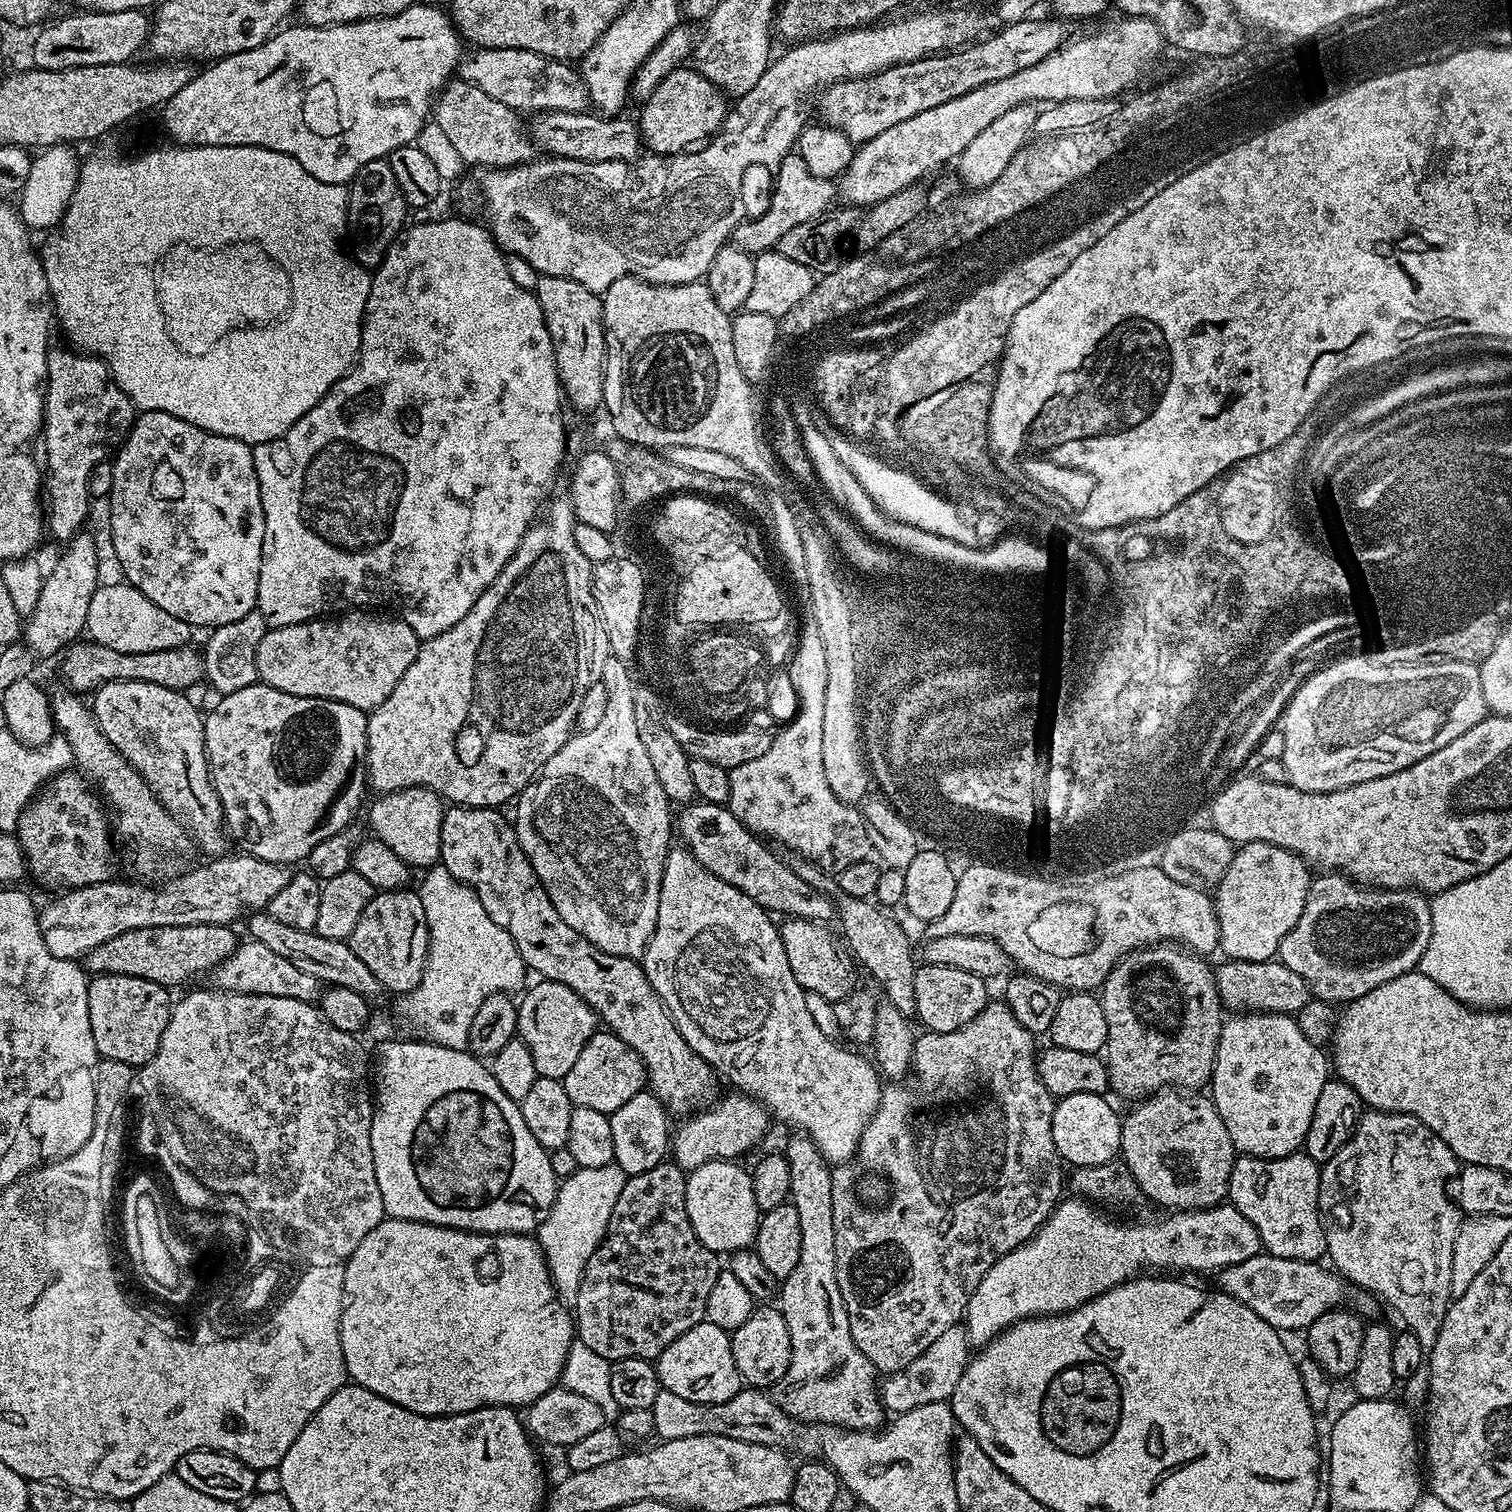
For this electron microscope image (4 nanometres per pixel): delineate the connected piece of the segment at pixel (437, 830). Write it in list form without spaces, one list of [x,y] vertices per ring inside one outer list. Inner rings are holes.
[[[399,788],[397,792],[385,792],[375,797],[368,812],[371,835],[386,842],[402,862],[413,869],[427,870],[440,864],[442,818],[446,811],[445,801],[433,788]]]

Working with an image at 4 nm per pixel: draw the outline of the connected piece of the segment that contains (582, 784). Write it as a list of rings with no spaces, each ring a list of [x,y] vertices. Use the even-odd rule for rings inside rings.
[[[609,654],[606,658],[606,666],[602,666],[602,674],[599,678],[599,683],[606,686],[606,711],[603,714],[602,723],[594,730],[576,732],[564,743],[562,750],[558,750],[558,754],[554,754],[554,758],[550,758],[550,762],[546,762],[546,766],[542,766],[542,770],[536,775],[535,780],[525,786],[514,804],[516,807],[514,827],[519,845],[522,846],[523,853],[526,854],[535,876],[546,890],[555,910],[565,919],[566,924],[577,930],[588,941],[594,942],[600,950],[614,954],[615,957],[629,957],[637,961],[643,957],[649,940],[653,936],[654,926],[657,925],[662,874],[665,870],[666,854],[672,846],[670,838],[674,836],[674,808],[666,798],[666,790],[662,790],[662,785],[658,783],[658,777],[654,775],[654,765],[650,763],[650,757],[646,754],[646,749],[643,748],[642,741],[638,738],[637,704],[634,702],[636,691],[634,683],[632,684],[632,676],[628,671],[630,671],[629,665]]]

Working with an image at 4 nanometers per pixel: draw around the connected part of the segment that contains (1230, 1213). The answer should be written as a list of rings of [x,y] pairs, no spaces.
[[[1083,1198],[1071,1199],[1061,1199],[1052,1215],[1025,1244],[997,1255],[994,1266],[990,1266],[982,1282],[978,1282],[978,1290],[974,1290],[962,1321],[973,1349],[983,1348],[998,1333],[1019,1320],[1029,1320],[1031,1316],[1055,1316],[1074,1310],[1106,1290],[1147,1273],[1144,1272],[1147,1268],[1169,1268],[1172,1274],[1180,1274],[1180,1271],[1218,1274],[1223,1268],[1238,1266],[1238,1262],[1246,1262],[1246,1258],[1254,1258],[1262,1252],[1258,1230],[1254,1230],[1254,1226],[1250,1226],[1250,1222],[1246,1222],[1239,1210],[1228,1202],[1192,1212],[1176,1210],[1164,1214],[1161,1220],[1119,1224],[1097,1205]]]

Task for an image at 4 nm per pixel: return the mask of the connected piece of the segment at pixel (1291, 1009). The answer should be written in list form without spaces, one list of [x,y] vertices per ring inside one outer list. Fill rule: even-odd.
[[[1278,958],[1262,962],[1242,962],[1241,960],[1225,959],[1224,964],[1216,964],[1216,989],[1220,995],[1221,1005],[1229,1013],[1243,1014],[1246,1012],[1282,1012],[1295,1014],[1306,1006],[1310,993],[1306,982],[1290,966],[1286,966]]]

